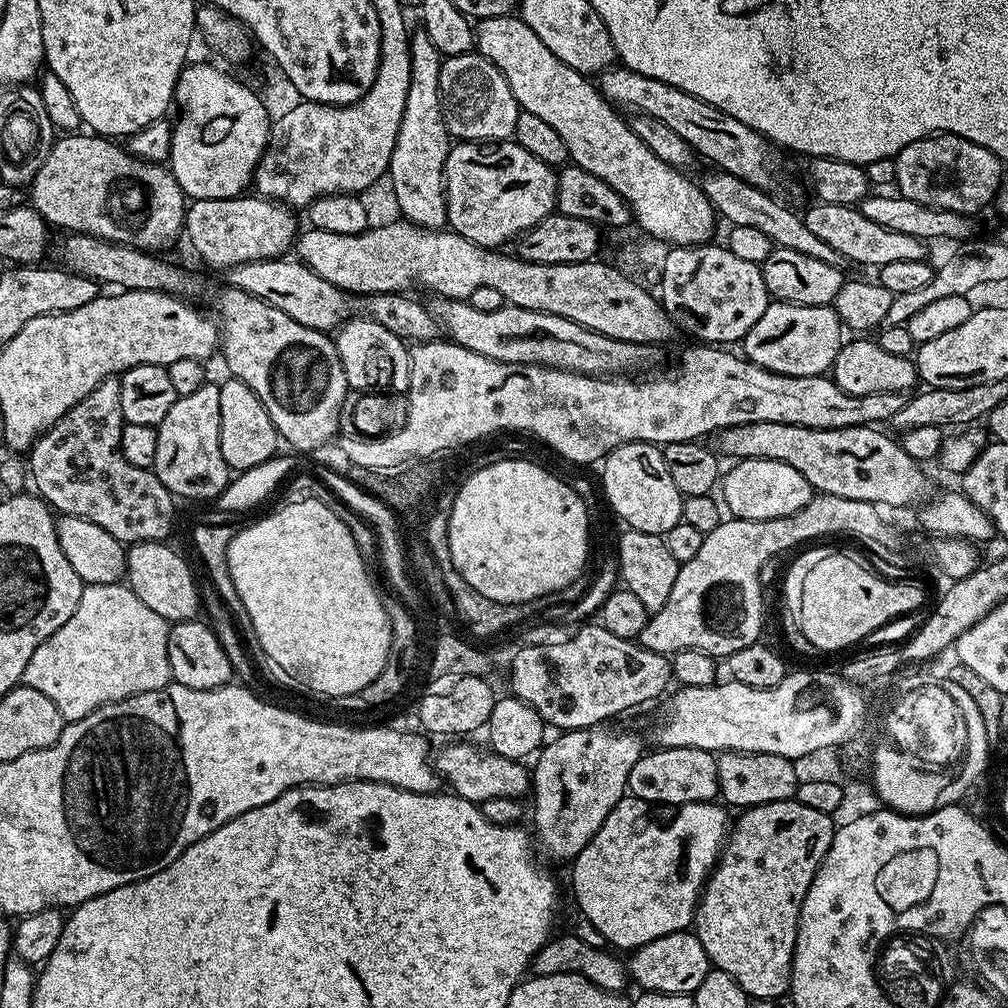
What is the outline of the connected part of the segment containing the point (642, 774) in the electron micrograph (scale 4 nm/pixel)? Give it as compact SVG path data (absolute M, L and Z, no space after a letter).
M662 748L645 751L630 770L628 792L653 806L679 806L690 802L712 802L719 797L717 757L697 748Z

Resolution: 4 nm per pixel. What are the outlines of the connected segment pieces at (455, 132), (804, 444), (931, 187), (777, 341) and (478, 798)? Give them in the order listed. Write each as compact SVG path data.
M473 50L466 54L447 57L440 65L440 105L449 137L460 142L508 142L513 139L518 114L522 111L506 78L485 56Z
M754 422L724 428L719 432L718 440L719 451L725 457L786 462L786 466L794 466L817 493L838 494L838 498L904 508L922 499L928 488L922 464L903 449L899 439L891 440L876 426L807 428L782 422Z
M939 133L919 139L918 142L912 142L899 151L892 164L894 164L894 178L899 195L911 198L914 202L920 202L931 208L954 210L971 216L995 199L996 192L1000 188L1001 178L1004 175L1004 169L1002 169L1004 162L999 156L970 139L948 133Z
M770 302L742 341L743 355L750 362L787 376L822 376L831 369L842 347L842 325L835 307L826 304Z
M452 742L434 760L434 767L443 783L449 784L451 791L463 800L477 806L485 804L490 798L524 798L529 795L532 778L529 769L521 761L502 758L496 752L475 748L468 742Z

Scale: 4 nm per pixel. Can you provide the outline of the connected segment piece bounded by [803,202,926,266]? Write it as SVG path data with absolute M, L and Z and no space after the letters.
M813 203L809 212L803 213L804 221L809 230L826 246L838 250L838 254L844 256L845 261L853 260L856 264L873 264L879 266L886 262L899 262L905 260L925 259L925 241L918 238L910 238L910 234L900 234L895 230L888 230L877 222L862 215L856 206L834 206L833 204Z

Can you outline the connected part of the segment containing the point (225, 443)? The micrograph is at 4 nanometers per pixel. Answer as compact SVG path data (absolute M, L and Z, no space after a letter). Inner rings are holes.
M228 378L228 381L220 384L218 414L220 415L222 458L226 458L229 469L245 472L277 455L278 437L274 422L270 422L270 414L266 414L266 406L262 406L258 394L254 394L254 390L246 386L246 382Z

